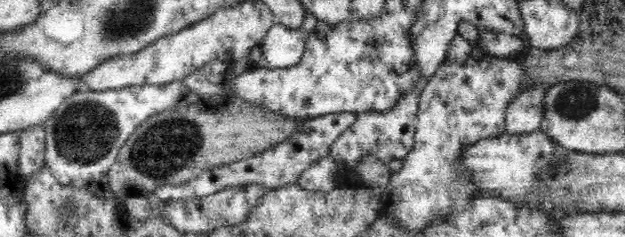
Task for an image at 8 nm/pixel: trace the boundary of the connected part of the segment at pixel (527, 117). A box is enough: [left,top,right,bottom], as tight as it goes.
[505,84,544,134]

